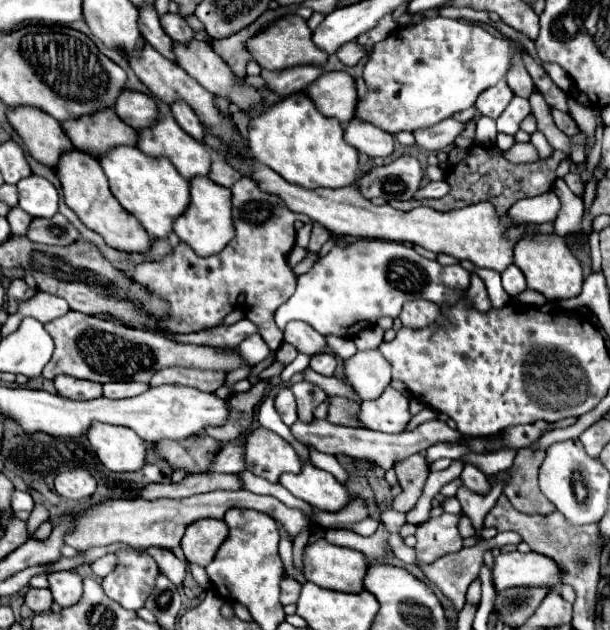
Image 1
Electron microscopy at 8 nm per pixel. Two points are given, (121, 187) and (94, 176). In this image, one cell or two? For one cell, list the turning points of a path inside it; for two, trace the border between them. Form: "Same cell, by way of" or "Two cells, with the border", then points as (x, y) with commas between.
Two cells, with the border (99, 159), (101, 168), (103, 168), (107, 175), (113, 196), (119, 200), (121, 206), (127, 212), (130, 212), (143, 225), (149, 236), (154, 239)

